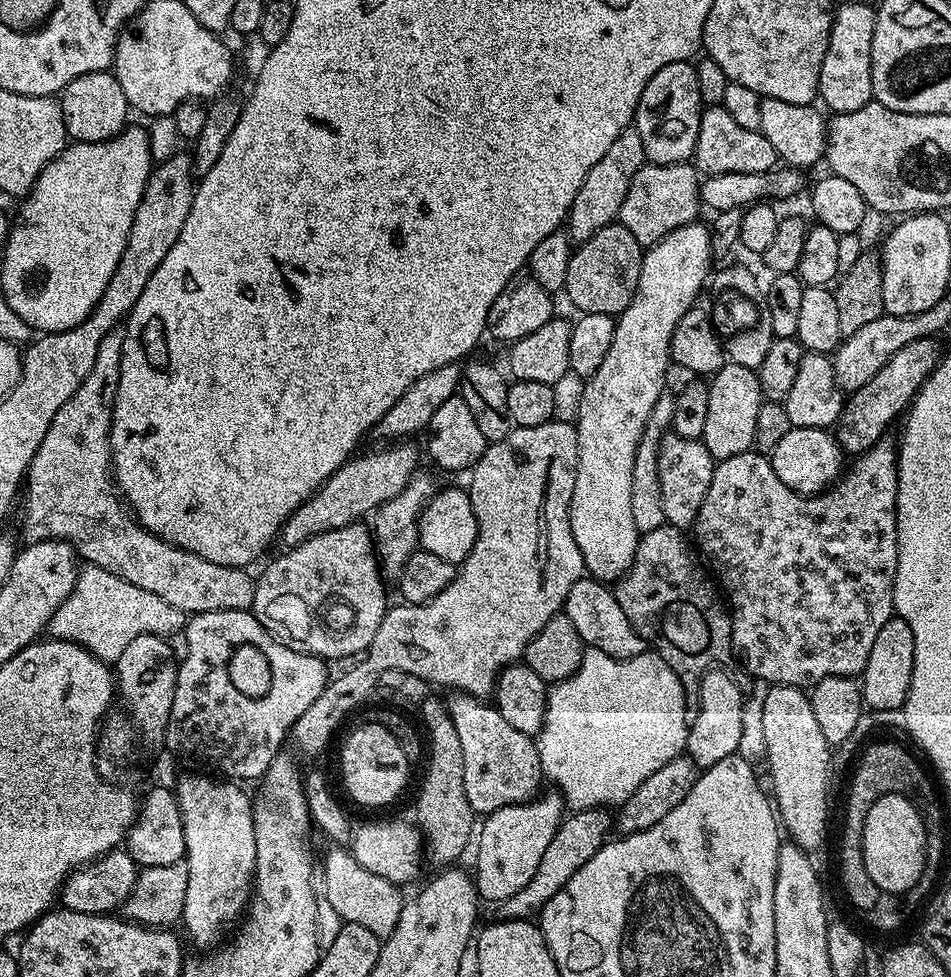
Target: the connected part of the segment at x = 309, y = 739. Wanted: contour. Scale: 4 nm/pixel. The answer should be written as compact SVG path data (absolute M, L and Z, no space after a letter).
M553 418L542 426L513 427L506 438L489 443L479 462L472 465L472 481L466 484L478 526L474 550L470 550L464 563L457 567L450 586L433 600L426 604L400 602L397 608L396 605L389 607L382 618L382 626L378 626L378 634L374 634L374 642L370 642L365 661L354 666L354 670L329 679L322 694L310 705L310 710L306 710L292 727L291 739L296 739L302 751L318 751L335 734L344 715L354 711L372 691L377 690L378 674L384 670L402 670L408 678L417 676L420 680L449 684L449 689L471 696L491 697L501 670L517 663L534 634L538 634L538 630L563 609L570 586L585 575L586 569L582 550L578 550L578 542L574 542L570 530L568 513L580 457L576 426L560 419Z

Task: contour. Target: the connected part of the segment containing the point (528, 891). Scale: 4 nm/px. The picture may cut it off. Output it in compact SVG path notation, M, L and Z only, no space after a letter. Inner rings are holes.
M604 806L582 808L565 815L554 838L550 838L550 846L546 846L546 854L542 854L542 862L538 862L534 878L530 878L530 882L526 882L526 886L522 886L518 894L499 901L499 915L505 920L527 920L535 917L535 912L543 910L550 898L554 898L554 894L558 894L558 890L562 890L562 886L566 886L566 882L570 882L570 878L574 878L574 874L578 874L578 870L582 870L582 866L586 866L586 862L590 862L594 854L598 854L600 847L609 839L608 831L611 833L613 828L613 813Z

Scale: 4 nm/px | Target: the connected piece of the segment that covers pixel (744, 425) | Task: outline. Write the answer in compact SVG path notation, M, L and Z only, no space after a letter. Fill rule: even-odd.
M728 362L711 377L708 389L710 403L706 406L706 430L702 439L713 461L734 458L734 454L749 451L756 443L754 425L758 422L758 410L765 401L759 375L746 366Z

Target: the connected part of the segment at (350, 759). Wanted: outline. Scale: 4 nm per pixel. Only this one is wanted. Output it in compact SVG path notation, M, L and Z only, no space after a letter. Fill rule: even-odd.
M375 722L358 725L340 748L340 776L344 779L344 788L349 798L364 808L394 803L408 784L408 764L410 758L402 750L398 738Z

